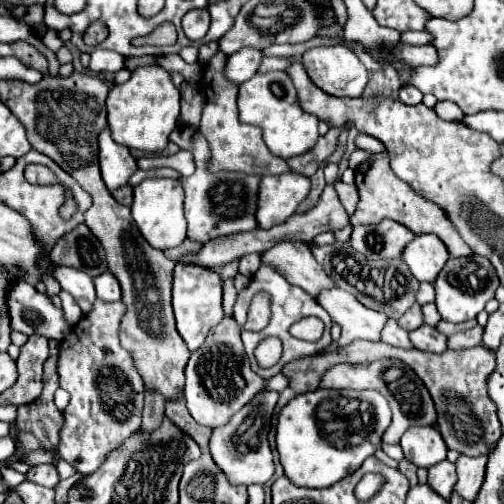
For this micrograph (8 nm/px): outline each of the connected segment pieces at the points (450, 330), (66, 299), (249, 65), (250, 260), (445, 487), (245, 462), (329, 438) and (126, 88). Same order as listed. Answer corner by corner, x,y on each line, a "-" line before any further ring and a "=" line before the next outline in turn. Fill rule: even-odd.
471,319
471,321
463,321
463,323
447,323
447,321
441,321
441,323
439,323
439,327
437,327
437,331
449,337
449,335
453,335
453,333
467,331
467,329
475,327
475,325
477,325
477,321
475,321
475,319
=
61,291
61,301
63,301
63,313
65,313
65,319
69,319
69,325
75,325
83,319
83,311
79,309
79,305
75,303
75,299
71,295
67,295
65,291
=
237,51
235,55
229,55
225,61
225,77
231,83
239,85
257,73
261,59
261,51
=
261,253
245,255
245,257
239,261
239,273
251,277
251,275
259,269
259,265
261,265
261,255
=
441,461
437,465
433,465
429,469
429,487
433,491
437,491
443,499
449,501
451,493
453,493
453,485
455,485
455,465
451,461
=
263,389
251,403
247,403
239,413
231,417
231,421
223,427
213,429
211,441
209,441
209,451
217,467
225,473
227,481
231,485
263,485
271,479
273,475
273,455
269,449
267,433
271,427
271,415
275,409
279,393
=
317,389
293,397
279,413
275,445
291,483
299,487
329,487
351,475
381,447
381,435
391,423
391,407
379,391
=
149,65
149,67
137,67
131,73
131,79
123,85
113,85
107,97
107,123
111,129
111,135
115,143
129,147
129,149
139,149
145,153
161,153
167,143
169,143
169,133
175,129
179,117
179,89
171,83
169,73
159,67
159,65

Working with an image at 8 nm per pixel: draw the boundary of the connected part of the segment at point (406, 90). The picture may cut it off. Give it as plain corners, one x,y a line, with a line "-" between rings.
403,87
403,89
399,91
399,99
401,99
403,103
417,105
417,103
421,103
421,99
423,99
423,93
421,93
419,89
415,89
415,87

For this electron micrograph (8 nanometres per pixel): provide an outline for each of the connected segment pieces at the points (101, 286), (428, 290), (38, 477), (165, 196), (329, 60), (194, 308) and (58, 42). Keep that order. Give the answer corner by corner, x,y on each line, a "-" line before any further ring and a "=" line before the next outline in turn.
111,271
95,277
95,289
97,297
103,301
121,301
121,285
=
420,283
419,291
417,291
417,303
419,303
419,305
425,305
425,303
431,303
433,299
435,299
435,289
433,289
433,283
=
33,465
25,475
29,481
43,485
43,487
51,487
51,489
59,483
59,475
57,475
55,465
=
145,179
135,185
131,215
147,243
159,251
173,249
185,241
187,221
183,217
183,187
175,179
=
313,47
301,55
301,63
309,79
325,93
335,97
361,97
367,71
349,47
=
175,265
173,271
173,311
177,319
177,331
183,337
187,349
193,353
197,351
207,333
223,319
223,305
221,305
221,277
201,265
=
48,29
45,36
42,38
42,42
47,45
47,49
57,52
63,45
63,41
59,38
58,32

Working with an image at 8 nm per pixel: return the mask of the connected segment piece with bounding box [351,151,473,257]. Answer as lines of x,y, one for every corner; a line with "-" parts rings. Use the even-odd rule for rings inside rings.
387,151
377,153
369,161
359,165
357,171
355,171
355,177
357,177
355,183
357,183
357,189
359,189
359,203
357,203
355,213
351,215
353,227
357,227
357,225
377,225
383,219
393,219
393,221
405,225
407,229
411,229
413,233
435,233
447,245
451,257
471,257
473,255
473,251
461,239
461,235
457,233
451,219
443,213
443,209
439,205
435,205
433,201
419,197
405,181
401,181
391,171

